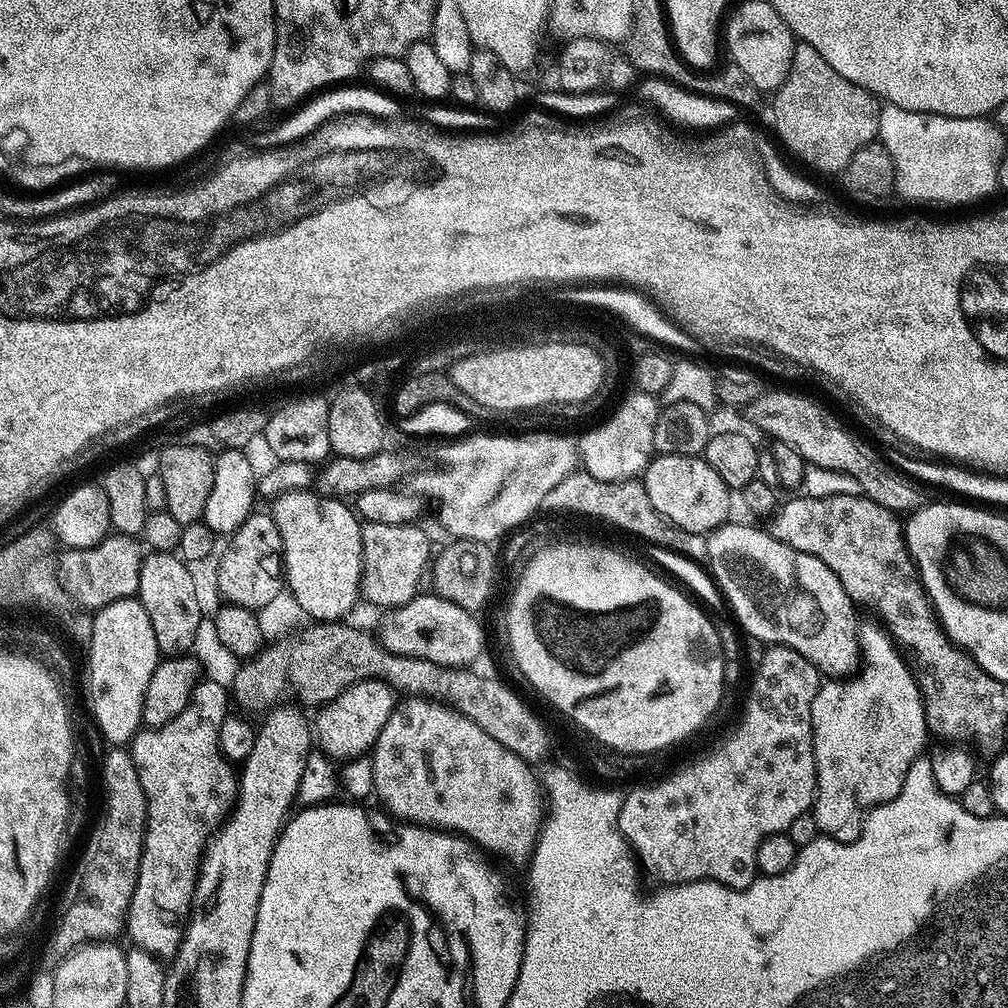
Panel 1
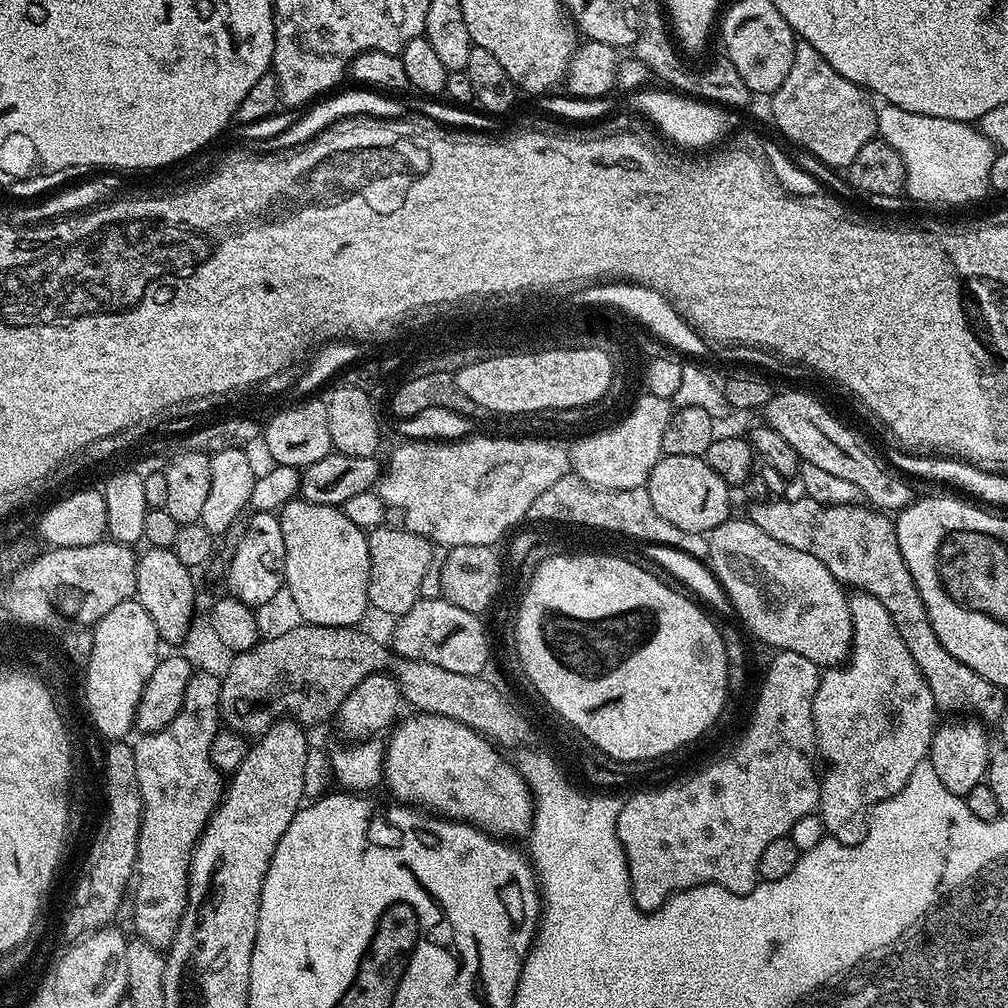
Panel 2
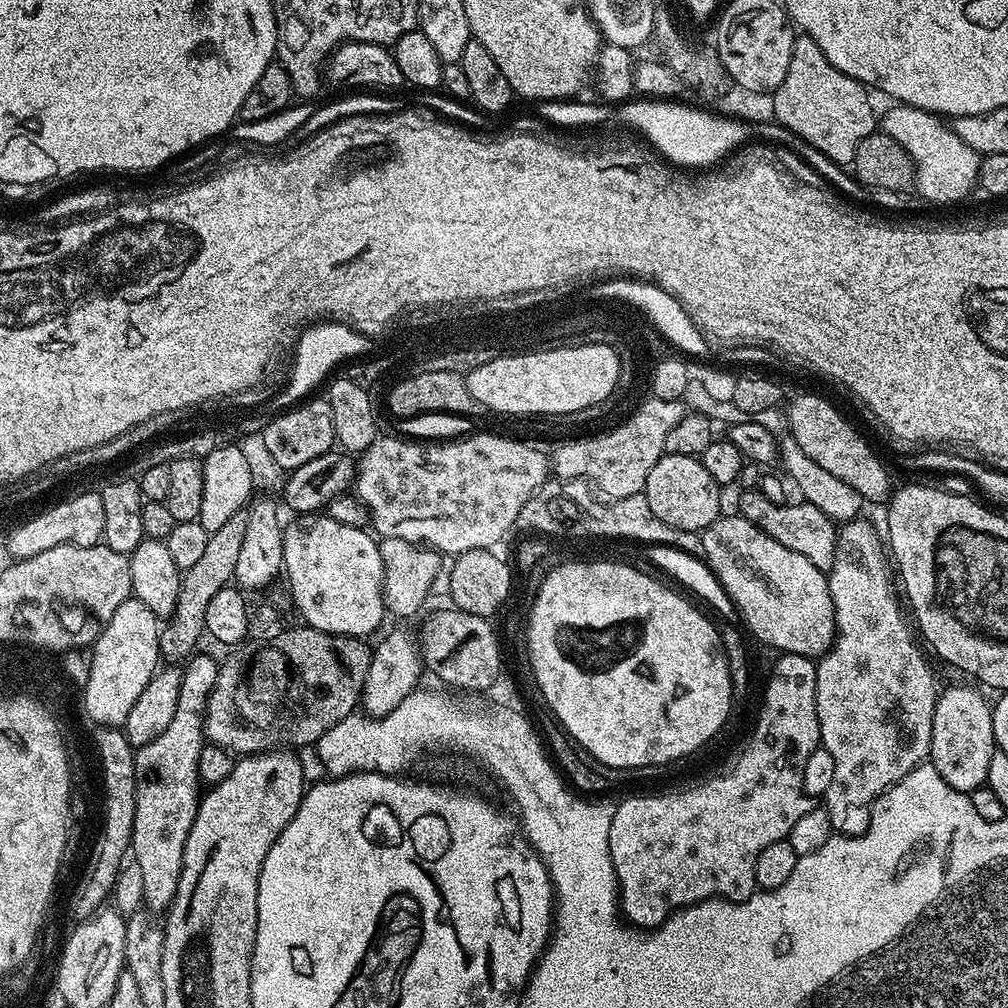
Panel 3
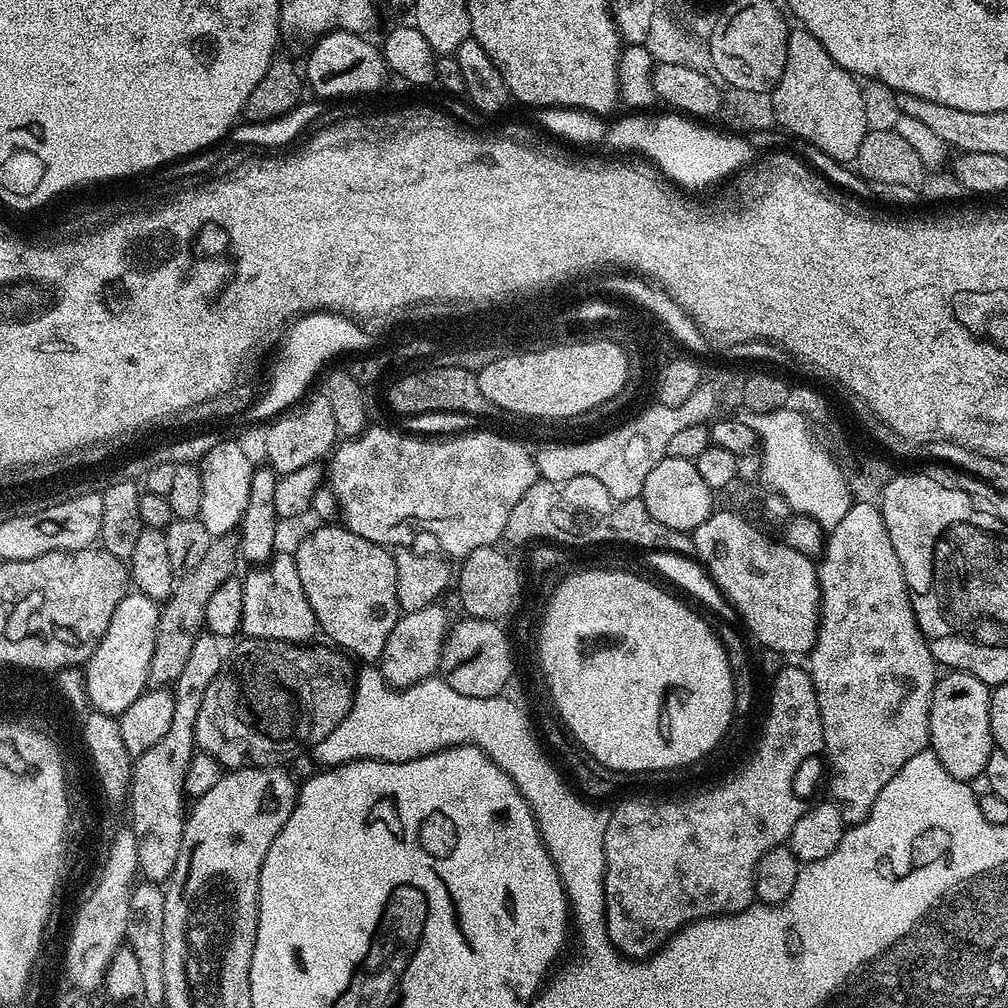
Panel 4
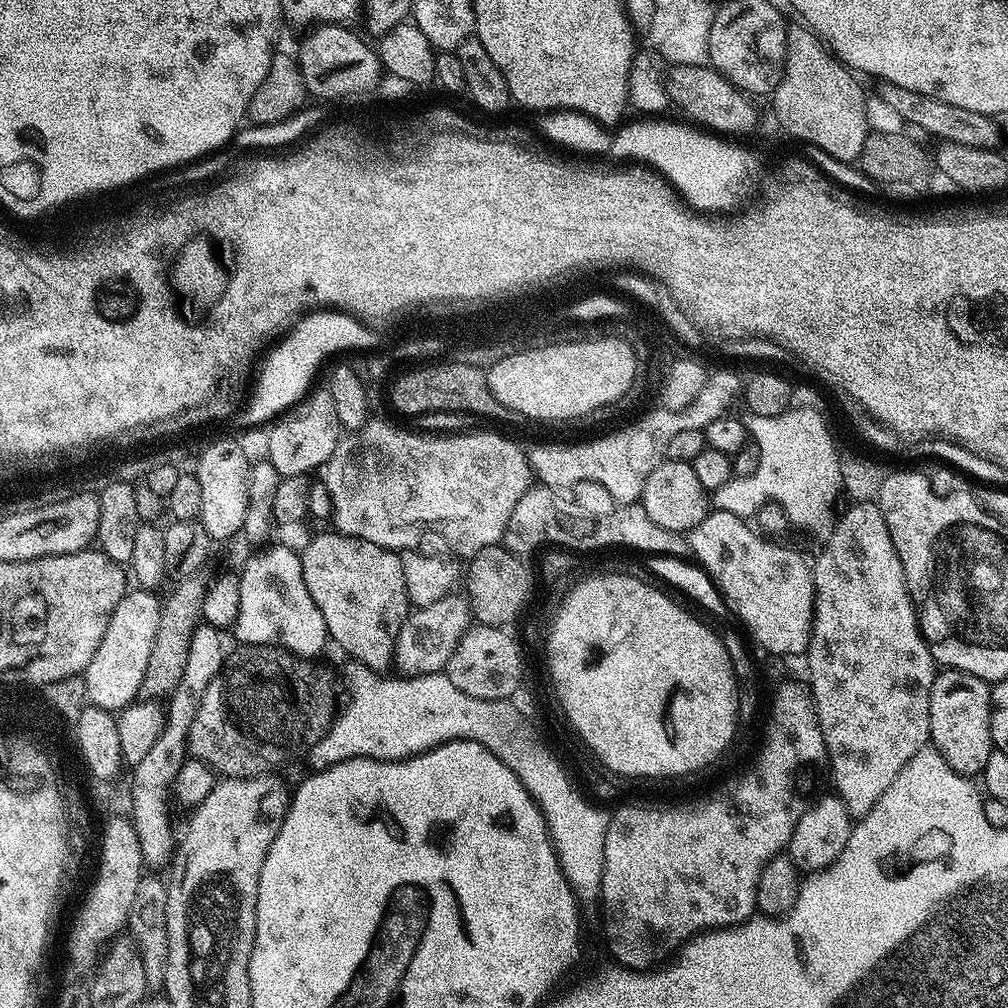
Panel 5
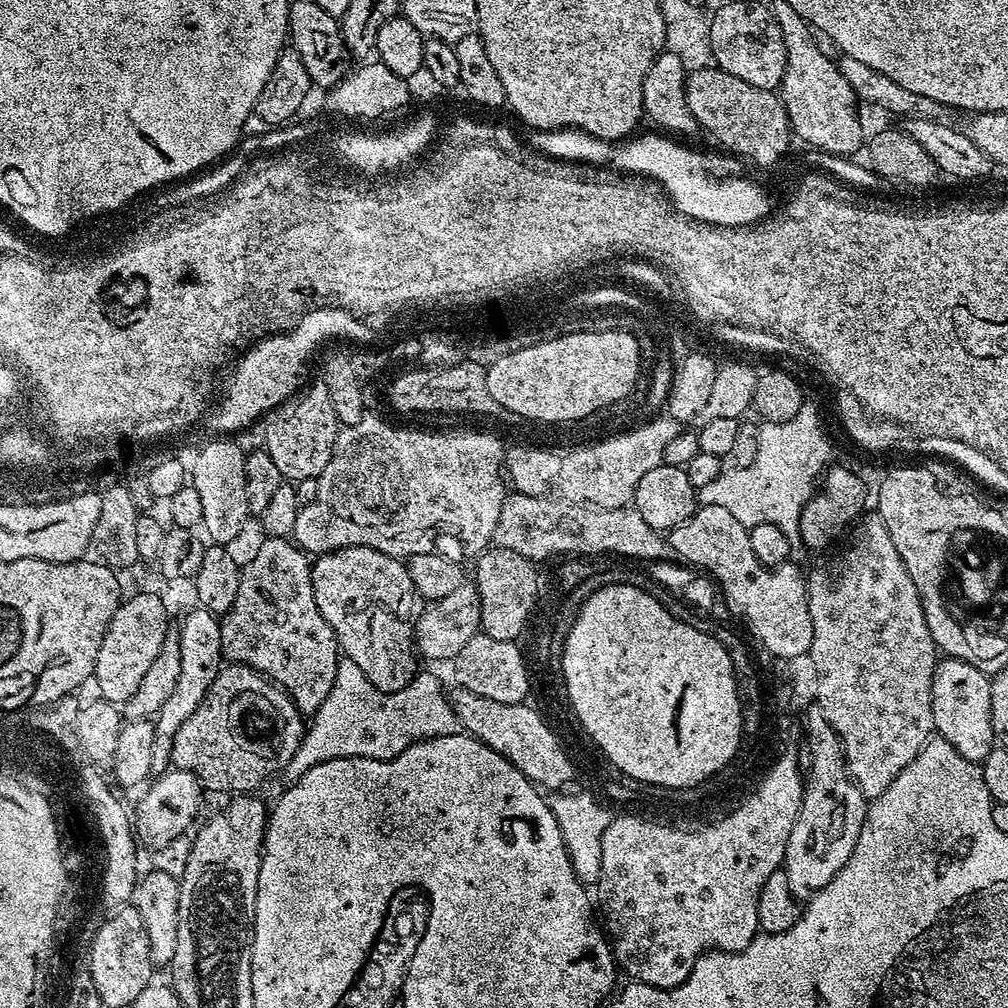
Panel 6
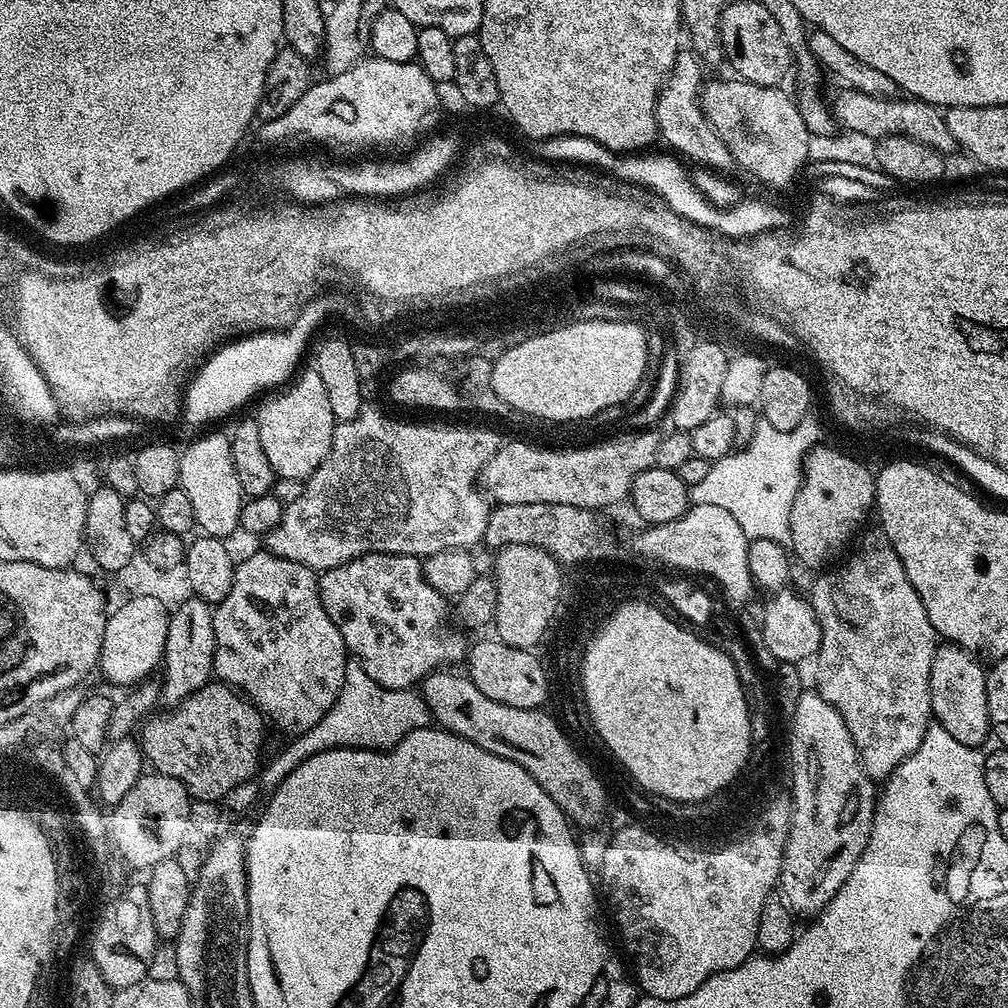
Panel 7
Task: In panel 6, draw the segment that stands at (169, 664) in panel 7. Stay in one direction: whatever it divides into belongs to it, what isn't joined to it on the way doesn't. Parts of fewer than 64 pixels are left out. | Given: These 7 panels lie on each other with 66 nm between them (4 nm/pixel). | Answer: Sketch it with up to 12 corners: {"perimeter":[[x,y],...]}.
{"perimeter":[[205,608],[178,624],[181,669],[154,717],[152,771],[222,667],[220,620]]}

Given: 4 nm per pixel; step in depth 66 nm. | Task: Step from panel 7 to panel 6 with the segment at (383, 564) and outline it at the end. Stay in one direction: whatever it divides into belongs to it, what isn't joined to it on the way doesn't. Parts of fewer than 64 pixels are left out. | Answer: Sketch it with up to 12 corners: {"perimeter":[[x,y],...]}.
{"perimeter":[[370,546],[311,561],[339,651],[383,692],[418,675],[422,597]]}

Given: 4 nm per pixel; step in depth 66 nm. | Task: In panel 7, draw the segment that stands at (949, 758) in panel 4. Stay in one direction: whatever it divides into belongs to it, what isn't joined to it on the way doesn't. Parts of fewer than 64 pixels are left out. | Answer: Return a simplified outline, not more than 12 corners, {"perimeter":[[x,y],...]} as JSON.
{"perimeter":[[941,643],[932,714],[962,746],[989,739],[985,665]]}

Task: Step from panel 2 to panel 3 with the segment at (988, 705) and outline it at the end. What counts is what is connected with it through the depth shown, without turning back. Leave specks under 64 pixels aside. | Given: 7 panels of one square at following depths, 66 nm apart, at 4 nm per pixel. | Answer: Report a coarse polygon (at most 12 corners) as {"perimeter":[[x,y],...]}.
{"perimeter":[[744,490],[738,515],[831,568],[838,528],[818,506]]}

